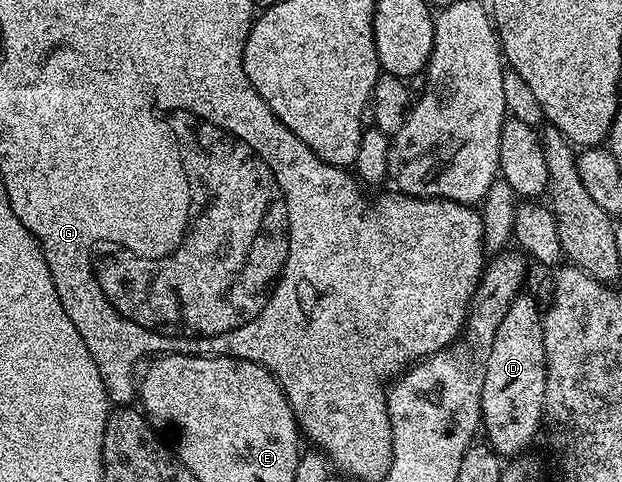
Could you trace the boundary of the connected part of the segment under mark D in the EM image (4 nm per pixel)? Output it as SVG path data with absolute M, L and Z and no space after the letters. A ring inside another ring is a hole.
M528 292L518 294L517 298L511 304L511 308L507 308L507 316L503 316L503 324L499 324L499 328L495 332L495 344L491 344L491 356L487 356L487 368L483 376L483 392L481 393L481 420L483 423L483 434L487 439L488 445L492 447L494 453L500 455L502 459L509 460L514 456L520 455L533 442L533 437L540 431L543 426L543 415L545 413L545 345L543 344L543 321L542 307L537 307L537 302Z

